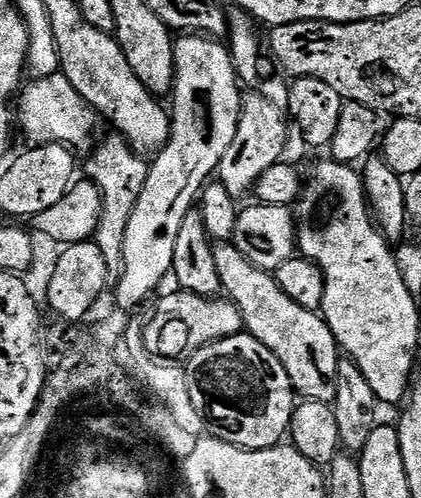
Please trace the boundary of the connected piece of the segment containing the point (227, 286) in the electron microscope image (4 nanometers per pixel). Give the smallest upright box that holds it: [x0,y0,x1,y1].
[214,242,340,405]

